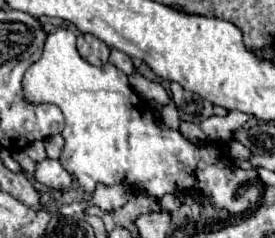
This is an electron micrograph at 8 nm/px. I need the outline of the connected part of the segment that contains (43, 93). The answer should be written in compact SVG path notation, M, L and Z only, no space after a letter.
M58 28L56 32L48 34L40 60L34 62L24 74L22 88L24 88L24 100L28 104L44 102L44 104L54 104L62 110L66 120L62 130L66 142L60 156L62 166L64 170L74 174L78 186L88 194L96 190L96 184L104 184L104 186L124 184L130 190L146 194L156 200L160 200L164 194L180 196L186 190L200 190L210 198L210 202L216 208L234 214L234 190L258 180L256 170L242 170L230 160L230 156L226 154L226 146L222 142L218 144L206 142L198 146L186 140L180 134L180 130L172 130L164 126L150 112L150 108L138 98L138 94L130 88L128 76L116 66L112 66L110 62L104 66L92 66L90 62L86 62L76 50L76 34L66 28Z

